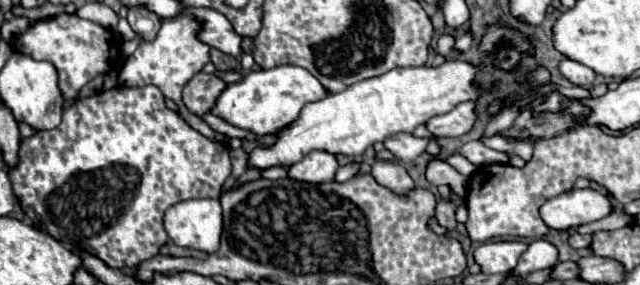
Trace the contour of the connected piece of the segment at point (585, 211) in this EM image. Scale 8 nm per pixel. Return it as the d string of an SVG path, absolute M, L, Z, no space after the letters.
M571 189L545 201L539 209L539 215L549 229L565 231L569 227L579 227L603 219L611 213L611 209L611 197L607 197L603 191Z

